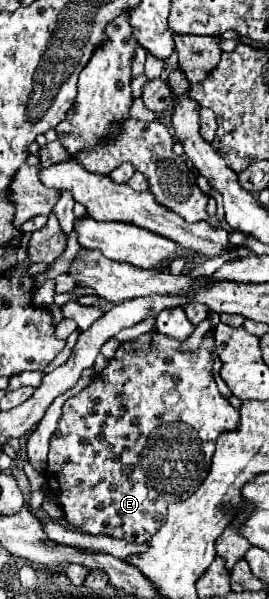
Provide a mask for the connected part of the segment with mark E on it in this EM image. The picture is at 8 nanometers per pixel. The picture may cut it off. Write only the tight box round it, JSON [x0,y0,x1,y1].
[44,331,240,543]

